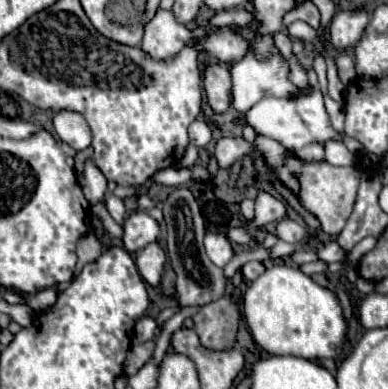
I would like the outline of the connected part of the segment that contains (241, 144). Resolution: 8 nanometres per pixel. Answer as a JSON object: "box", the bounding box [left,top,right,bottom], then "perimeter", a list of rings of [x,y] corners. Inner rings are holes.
{"box":[214,137,253,169],"perimeter":[[[243,137],[239,139],[219,139],[216,143],[214,156],[220,168],[227,169],[233,162],[242,158],[245,153],[251,153],[253,145],[245,141]],[[223,151],[223,153],[221,153]]]}

